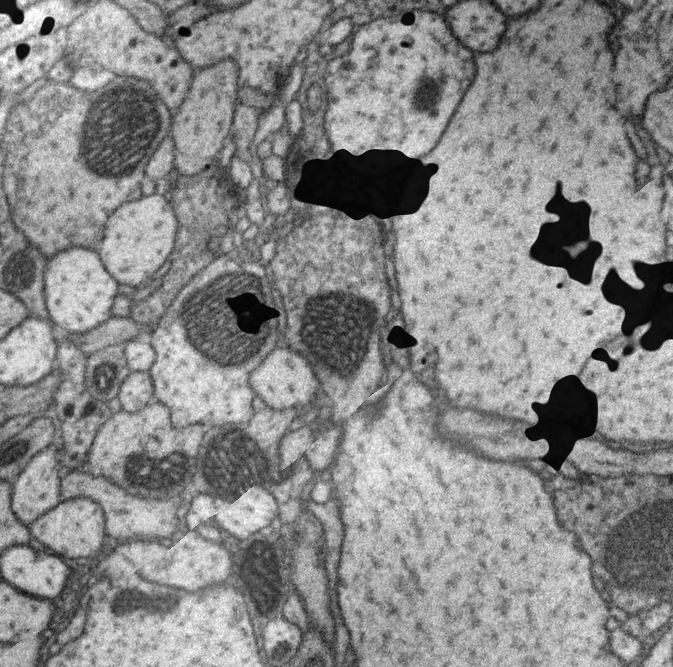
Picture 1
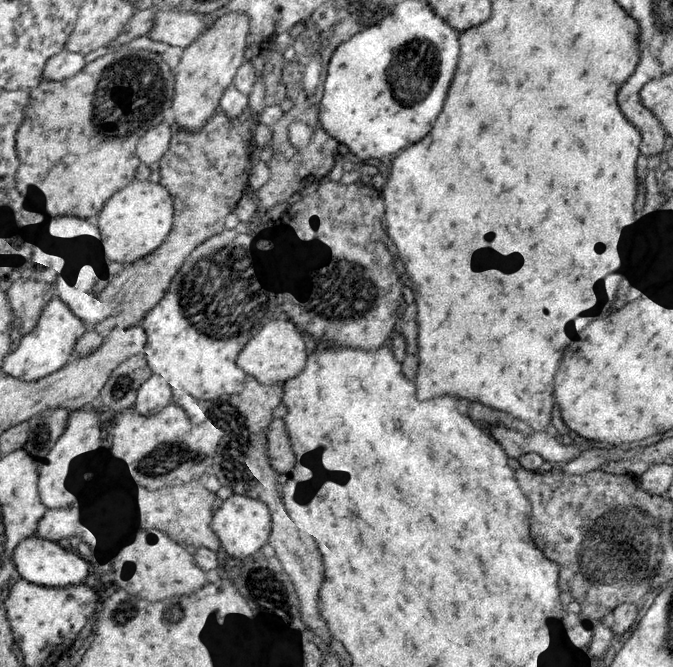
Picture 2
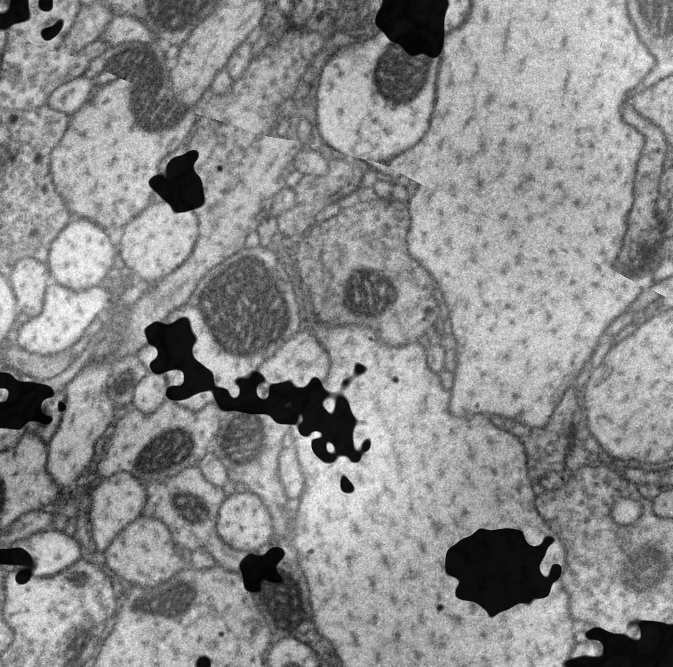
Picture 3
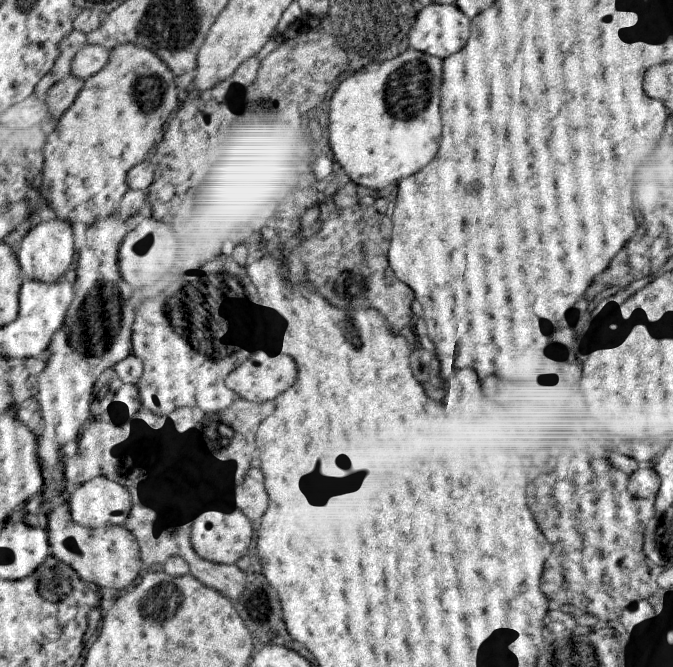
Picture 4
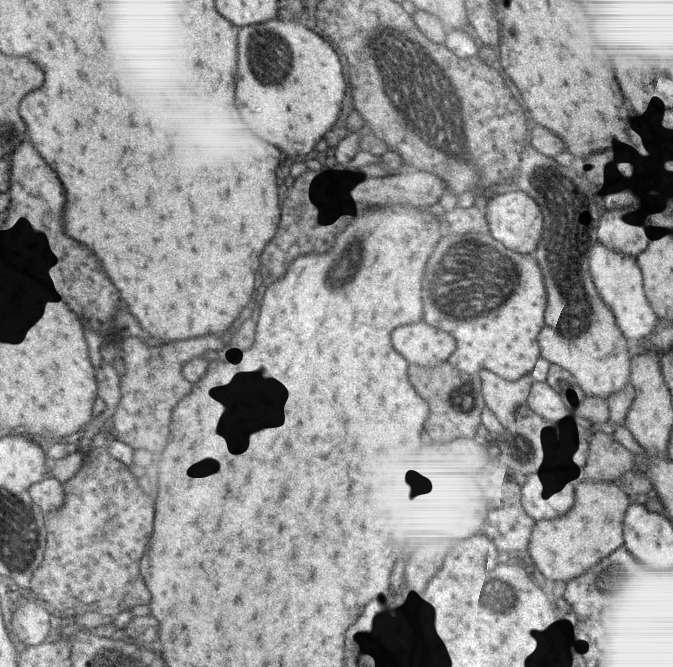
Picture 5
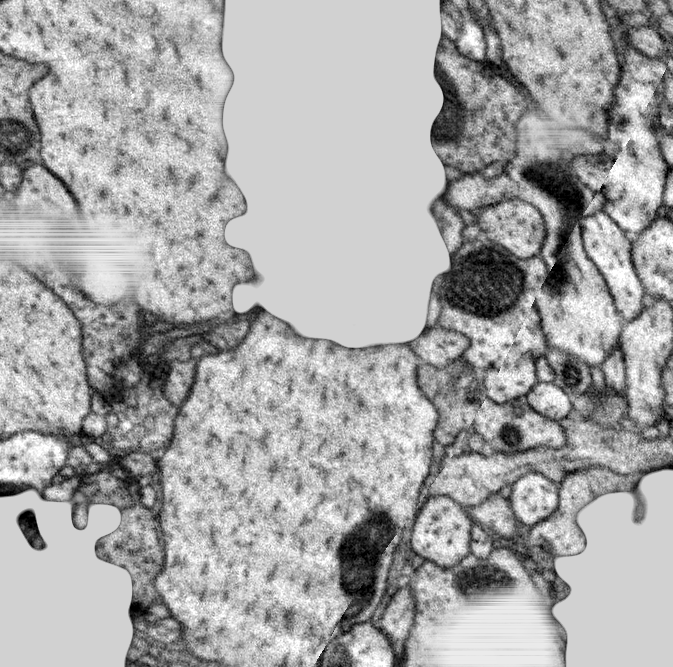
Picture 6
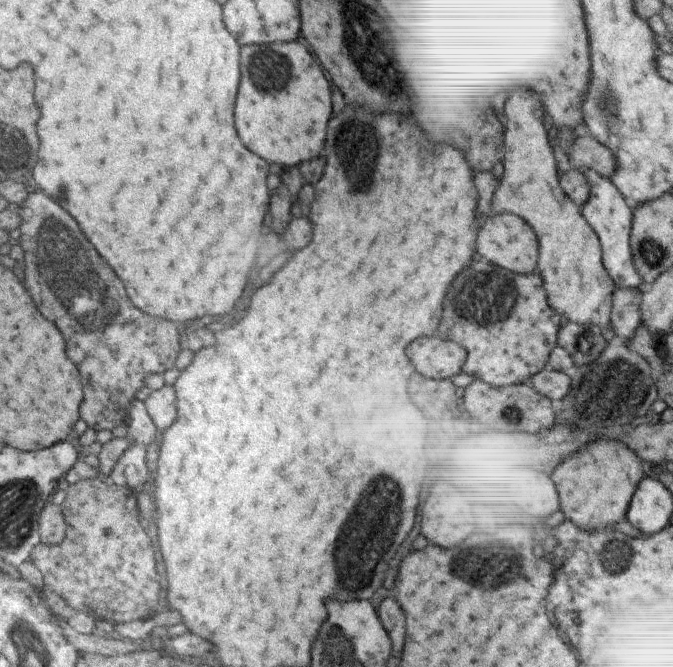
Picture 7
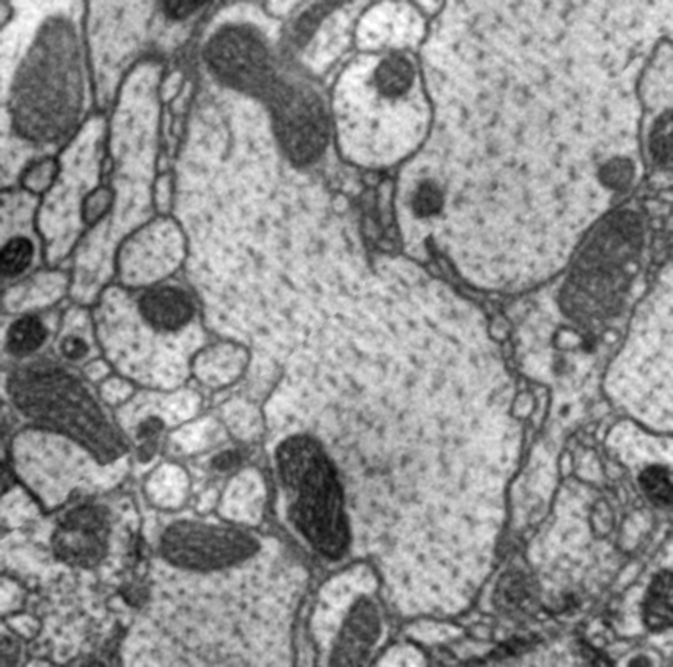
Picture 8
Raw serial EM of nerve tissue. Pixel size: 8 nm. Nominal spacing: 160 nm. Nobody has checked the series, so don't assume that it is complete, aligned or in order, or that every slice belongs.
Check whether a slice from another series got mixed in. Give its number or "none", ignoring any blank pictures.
none

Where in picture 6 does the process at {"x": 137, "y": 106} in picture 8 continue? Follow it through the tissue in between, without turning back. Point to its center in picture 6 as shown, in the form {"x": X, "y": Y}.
{"x": 577, "y": 309}

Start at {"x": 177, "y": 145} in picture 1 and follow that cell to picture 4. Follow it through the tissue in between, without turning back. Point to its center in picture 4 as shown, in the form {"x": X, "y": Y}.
{"x": 251, "y": 16}

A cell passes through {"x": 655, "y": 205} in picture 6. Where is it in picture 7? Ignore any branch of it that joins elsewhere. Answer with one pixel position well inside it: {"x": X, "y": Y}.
{"x": 631, "y": 110}

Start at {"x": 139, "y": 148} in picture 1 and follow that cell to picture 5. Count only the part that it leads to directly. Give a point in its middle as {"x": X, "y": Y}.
{"x": 567, "y": 79}

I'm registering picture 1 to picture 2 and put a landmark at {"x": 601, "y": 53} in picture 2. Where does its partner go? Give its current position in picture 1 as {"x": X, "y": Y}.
{"x": 602, "y": 73}

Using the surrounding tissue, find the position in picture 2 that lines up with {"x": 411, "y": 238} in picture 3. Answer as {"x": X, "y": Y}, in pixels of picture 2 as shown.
{"x": 382, "y": 220}

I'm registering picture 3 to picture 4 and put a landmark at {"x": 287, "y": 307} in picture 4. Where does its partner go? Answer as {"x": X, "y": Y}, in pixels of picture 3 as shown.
{"x": 308, "y": 296}

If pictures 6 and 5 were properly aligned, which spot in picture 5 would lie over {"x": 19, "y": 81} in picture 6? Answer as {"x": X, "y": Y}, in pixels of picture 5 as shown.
{"x": 17, "y": 78}

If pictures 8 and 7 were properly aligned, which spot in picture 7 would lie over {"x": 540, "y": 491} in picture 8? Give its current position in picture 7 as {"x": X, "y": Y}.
{"x": 146, "y": 501}

